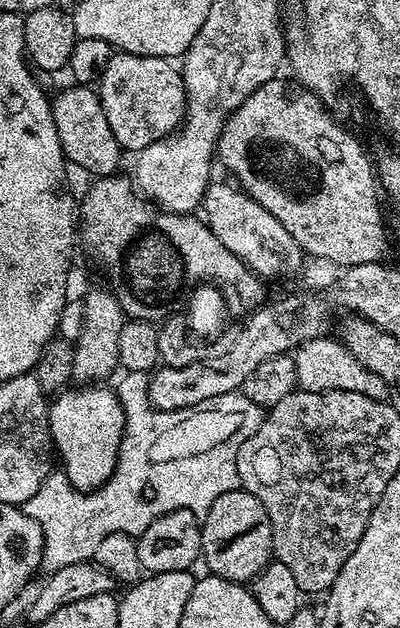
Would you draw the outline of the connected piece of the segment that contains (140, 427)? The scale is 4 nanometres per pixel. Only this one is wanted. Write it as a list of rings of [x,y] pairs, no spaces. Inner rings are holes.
[[[130,371],[123,375],[120,387],[115,387],[115,394],[120,400],[125,414],[124,438],[121,440],[120,455],[111,478],[99,489],[87,492],[72,486],[63,469],[53,469],[46,476],[42,488],[30,496],[22,507],[24,514],[30,516],[42,528],[44,536],[44,555],[40,561],[40,570],[45,575],[52,575],[58,568],[66,568],[66,564],[78,564],[95,559],[96,549],[104,537],[110,532],[122,532],[139,536],[150,528],[158,516],[169,514],[175,510],[189,510],[197,516],[208,513],[210,504],[222,496],[222,492],[230,492],[240,486],[240,472],[236,457],[238,448],[264,422],[265,411],[254,404],[242,392],[214,396],[210,400],[202,400],[200,406],[191,406],[181,410],[156,410],[148,398],[149,375],[144,372]]]

